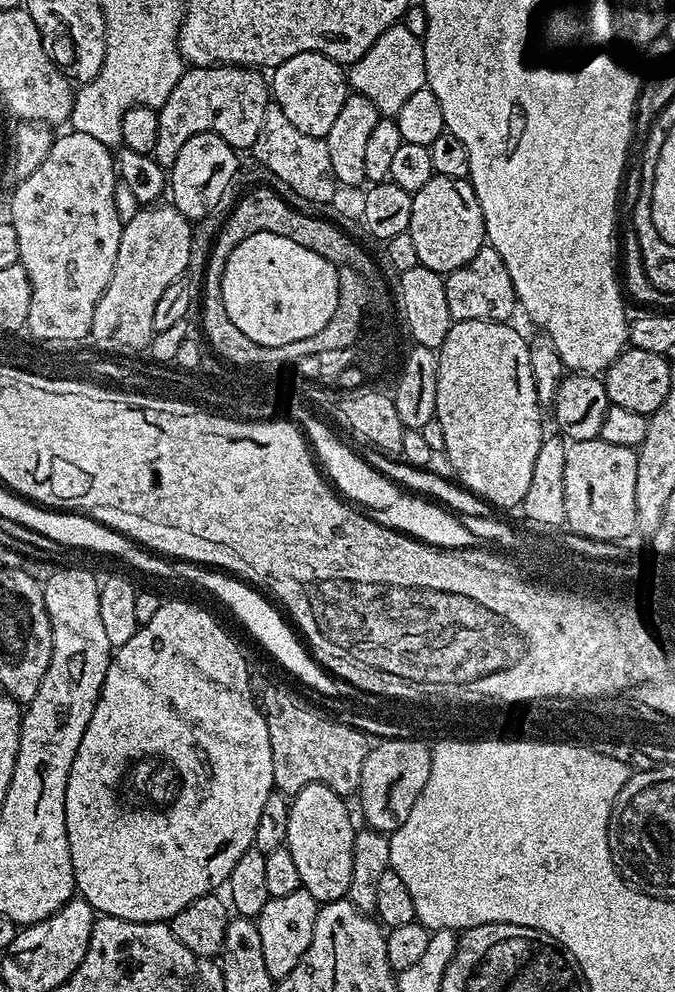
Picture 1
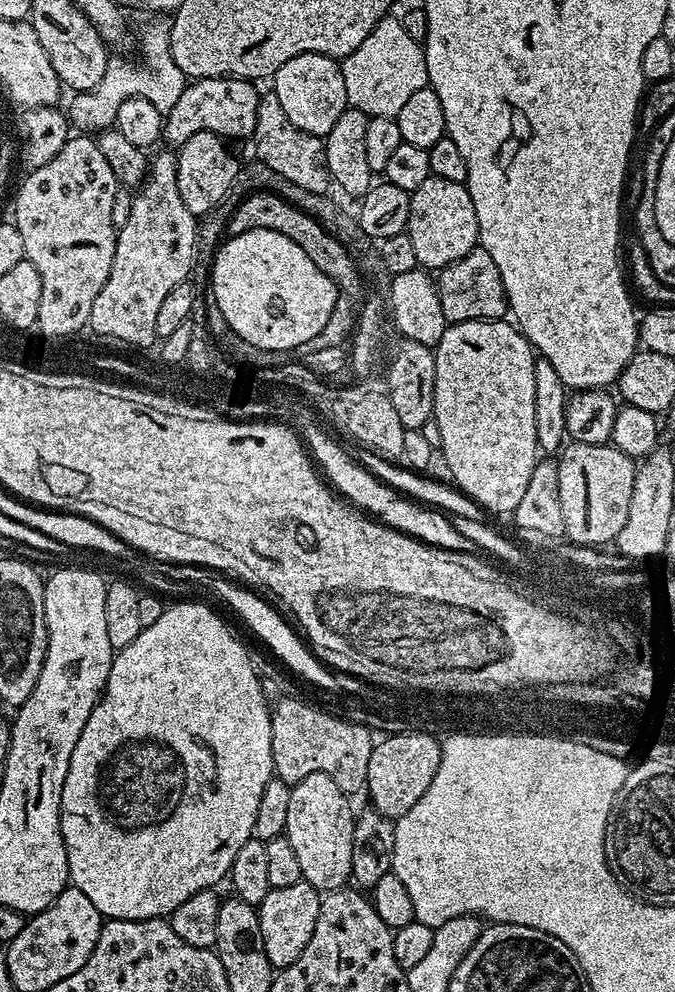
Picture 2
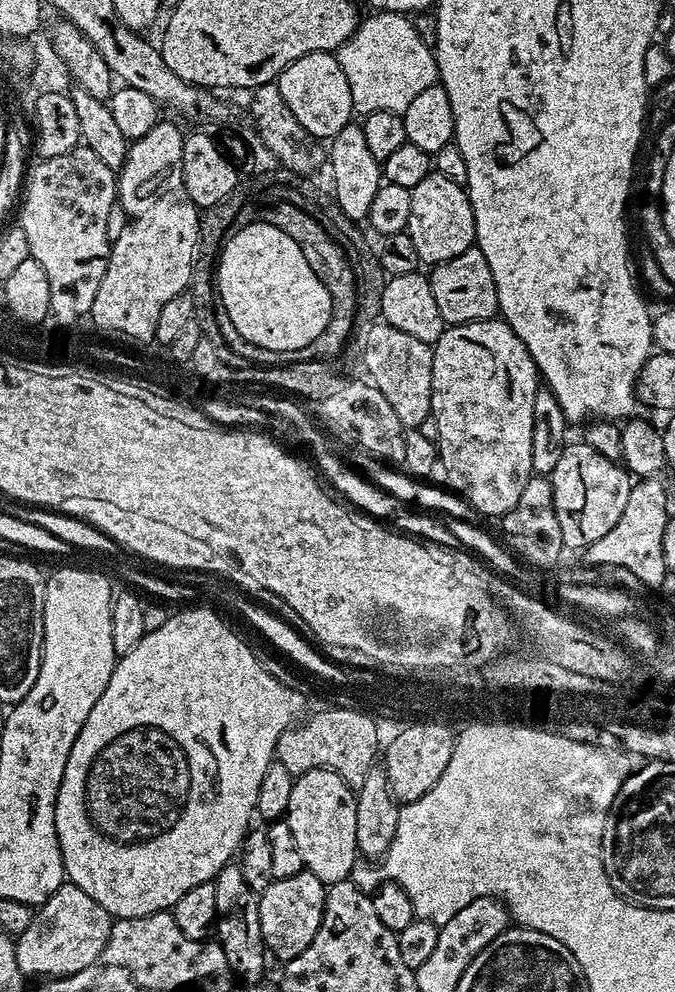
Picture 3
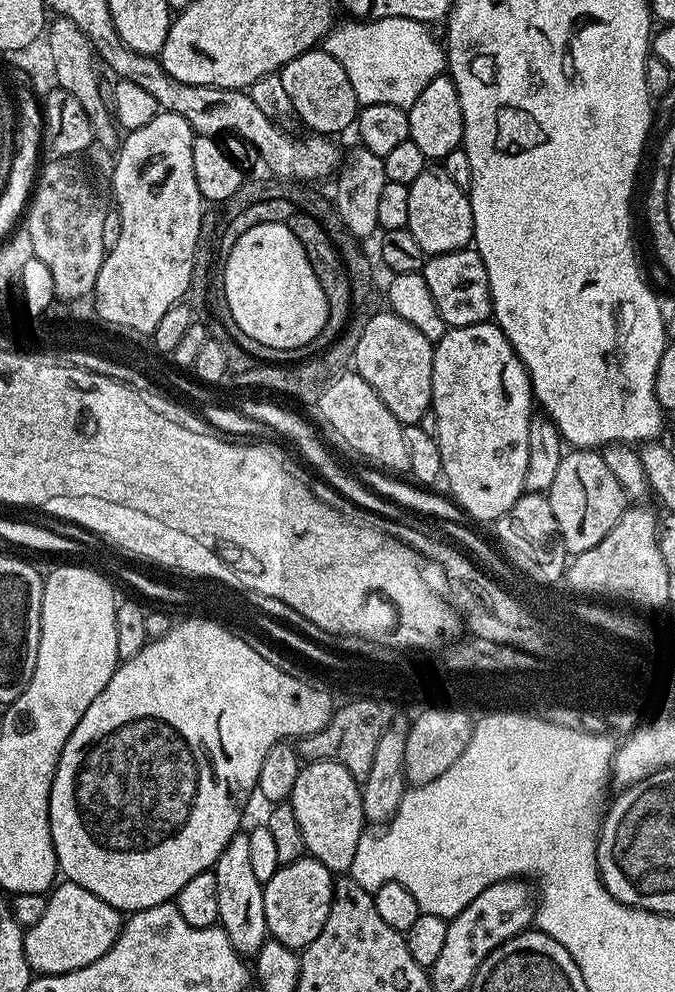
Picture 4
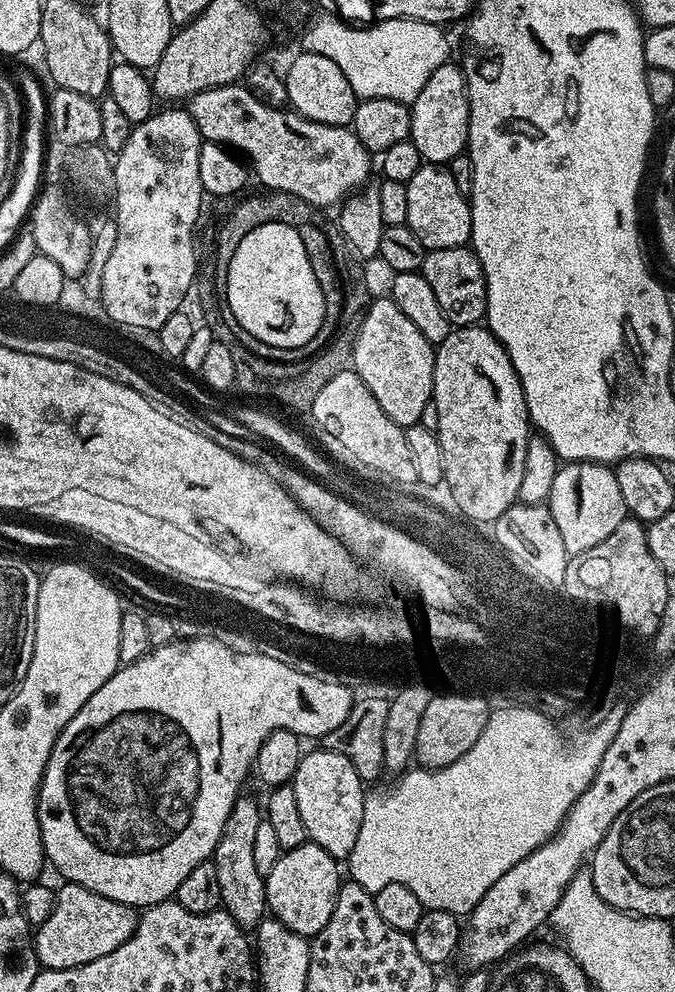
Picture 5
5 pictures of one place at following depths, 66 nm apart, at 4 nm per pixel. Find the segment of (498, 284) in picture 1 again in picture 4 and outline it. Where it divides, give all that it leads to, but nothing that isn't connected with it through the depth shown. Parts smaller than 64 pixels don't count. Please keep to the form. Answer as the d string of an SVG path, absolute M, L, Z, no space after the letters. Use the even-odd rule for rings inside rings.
M475 247L428 256L424 261L422 275L434 298L434 306L438 306L438 314L442 314L448 328L487 324L493 319L490 278L486 274L486 262L482 262Z

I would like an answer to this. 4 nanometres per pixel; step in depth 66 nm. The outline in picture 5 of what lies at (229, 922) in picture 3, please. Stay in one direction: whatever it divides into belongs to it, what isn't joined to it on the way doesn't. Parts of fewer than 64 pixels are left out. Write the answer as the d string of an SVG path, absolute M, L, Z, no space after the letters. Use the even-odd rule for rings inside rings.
M242 794L234 802L230 810L230 818L226 818L226 826L222 830L222 838L218 838L218 846L212 854L211 862L218 870L218 886L222 890L220 903L223 911L229 912L245 930L255 930L260 921L265 919L268 903L264 889L264 876L258 874L258 865L254 862L254 837L262 819L262 808Z

